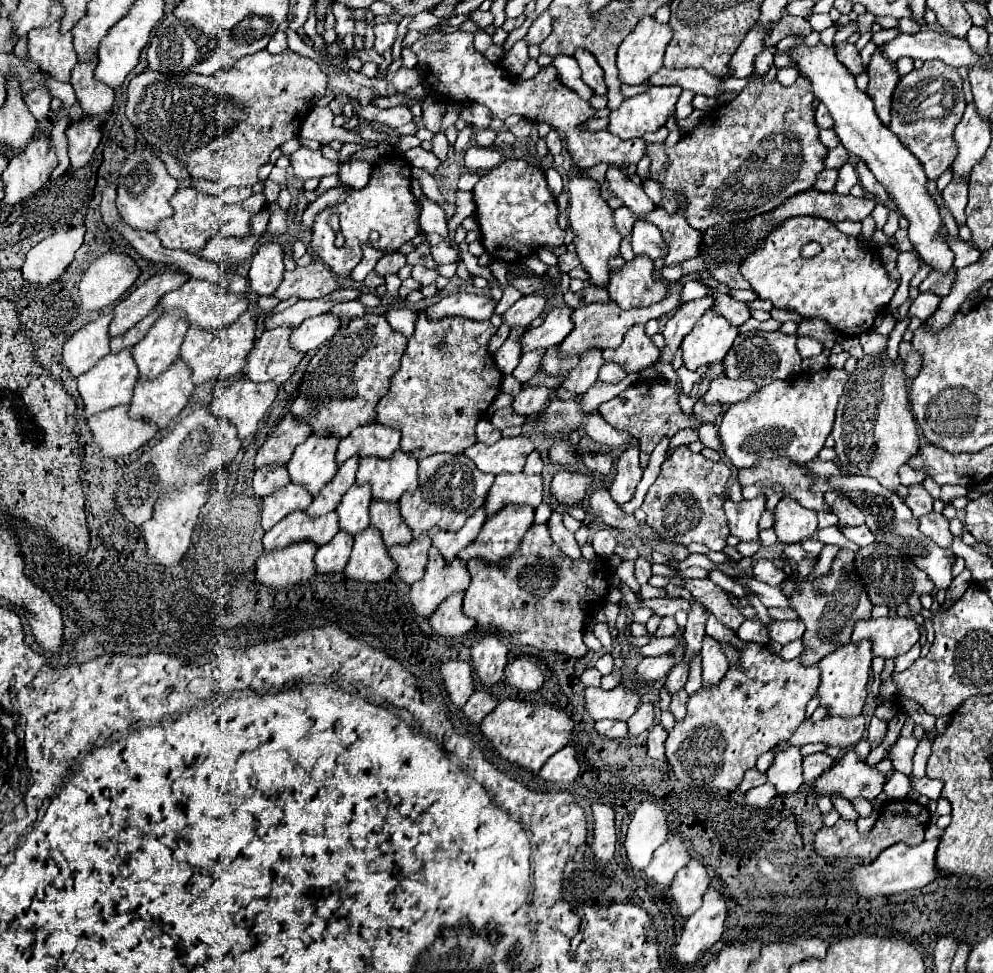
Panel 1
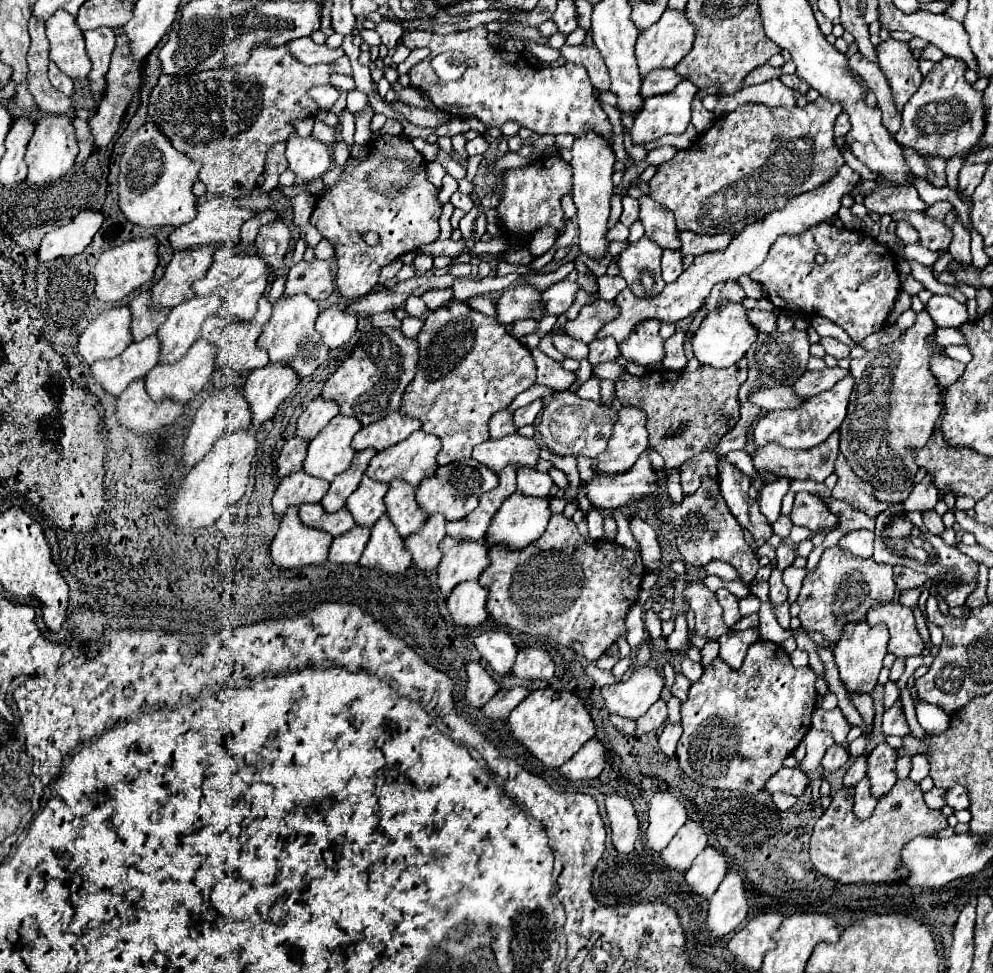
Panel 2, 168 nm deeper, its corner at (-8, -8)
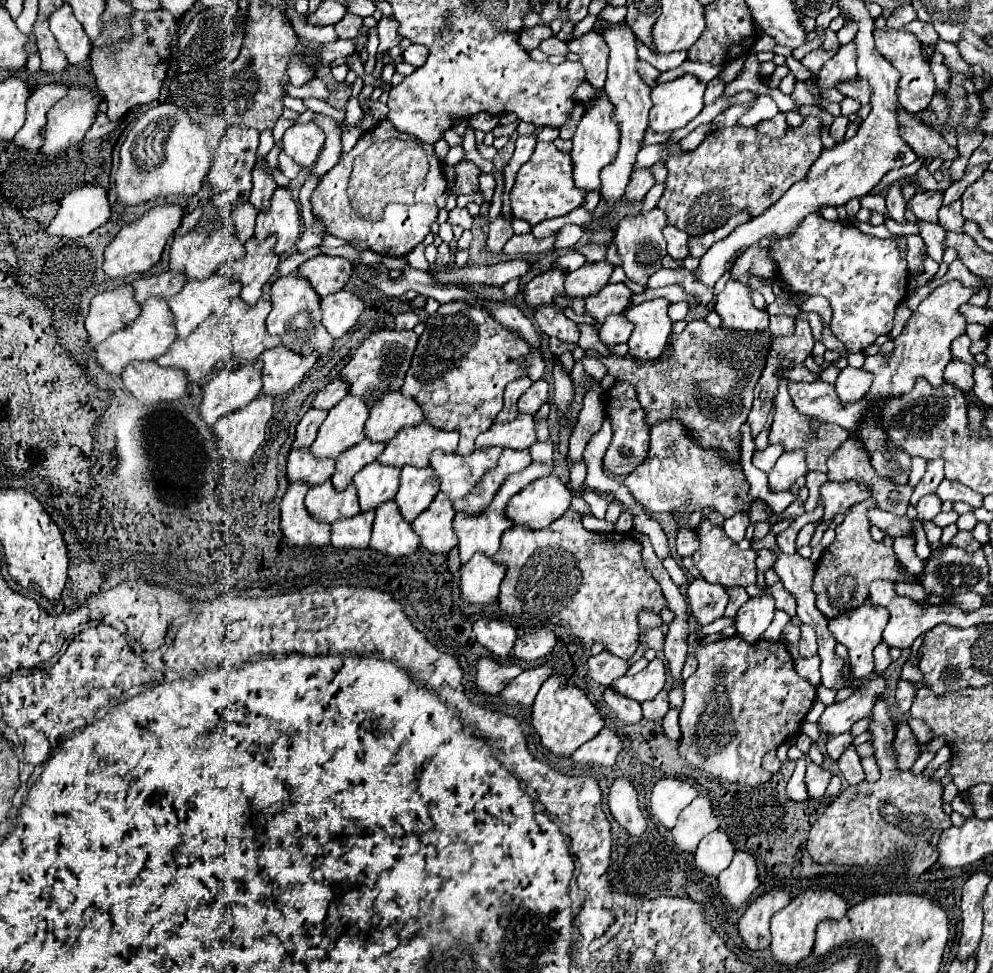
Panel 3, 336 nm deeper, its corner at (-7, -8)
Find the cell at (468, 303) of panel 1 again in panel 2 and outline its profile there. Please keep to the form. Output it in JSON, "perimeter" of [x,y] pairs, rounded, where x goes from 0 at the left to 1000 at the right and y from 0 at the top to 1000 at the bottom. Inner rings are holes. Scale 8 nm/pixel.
{"perimeter":[[[521,293],[513,295],[503,309],[498,309],[498,324],[496,328],[505,334],[513,334],[521,328],[539,328],[547,326],[545,320],[545,301],[539,299],[535,293]]]}

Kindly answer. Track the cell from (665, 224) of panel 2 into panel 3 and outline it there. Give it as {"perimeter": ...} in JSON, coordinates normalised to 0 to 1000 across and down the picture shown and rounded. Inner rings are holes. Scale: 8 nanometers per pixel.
{"perimeter":[[[679,233],[679,239],[669,239],[669,246],[673,250],[673,262],[677,266],[691,266],[691,264],[695,264],[693,242],[691,239],[687,239],[685,235]]]}

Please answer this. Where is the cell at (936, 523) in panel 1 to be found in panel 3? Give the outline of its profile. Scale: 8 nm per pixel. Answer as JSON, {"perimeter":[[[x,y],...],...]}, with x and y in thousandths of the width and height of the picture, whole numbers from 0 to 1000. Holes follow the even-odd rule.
{"perimeter":[[[939,507],[939,509],[933,509],[924,515],[922,519],[922,525],[924,525],[924,531],[931,533],[931,535],[939,535],[945,527],[947,527],[947,521],[949,521],[949,515]]]}

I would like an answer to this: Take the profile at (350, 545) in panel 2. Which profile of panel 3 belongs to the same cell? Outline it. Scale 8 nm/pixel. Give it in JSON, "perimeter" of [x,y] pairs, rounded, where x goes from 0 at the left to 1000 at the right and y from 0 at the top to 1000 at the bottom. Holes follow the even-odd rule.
{"perimeter":[[[367,525],[350,533],[340,533],[334,538],[334,560],[340,564],[367,564],[371,562],[377,538],[377,525]]]}

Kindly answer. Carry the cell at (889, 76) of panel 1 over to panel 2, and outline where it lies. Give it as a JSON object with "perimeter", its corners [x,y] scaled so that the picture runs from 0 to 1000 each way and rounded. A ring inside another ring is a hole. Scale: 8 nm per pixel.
{"perimeter":[[[901,40],[883,46],[883,59],[887,73],[895,83],[903,114],[907,114],[930,83],[930,77],[925,75],[925,63],[919,59],[913,44]]]}

